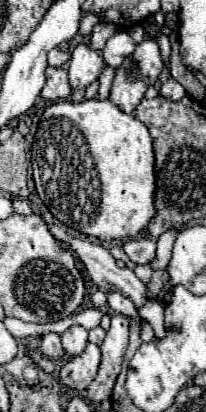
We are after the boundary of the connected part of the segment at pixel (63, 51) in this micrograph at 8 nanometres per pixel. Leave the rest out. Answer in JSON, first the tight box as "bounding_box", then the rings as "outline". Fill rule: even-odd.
{"bounding_box":[48,45,70,67],"outline":[[[58,45],[48,53],[48,65],[52,65],[52,67],[62,67],[68,59],[70,59],[68,45]]]}

